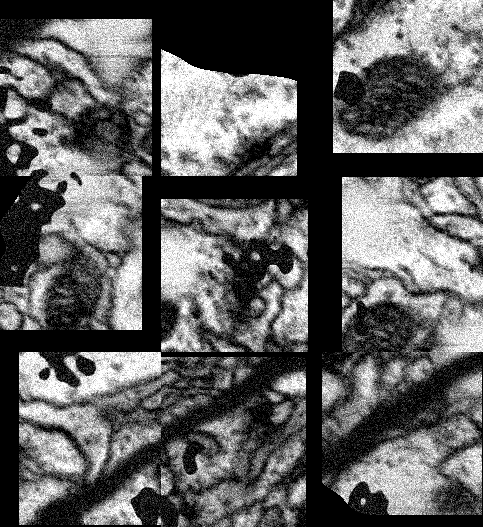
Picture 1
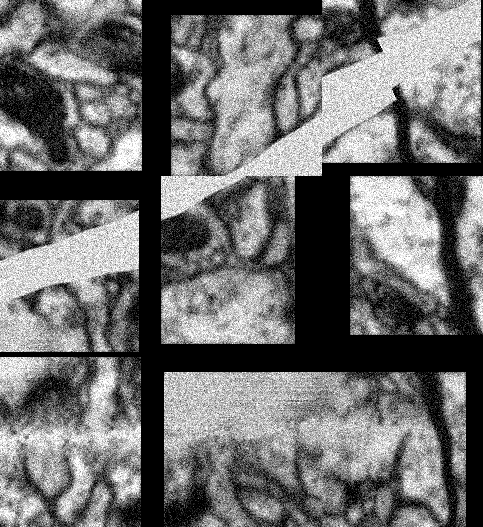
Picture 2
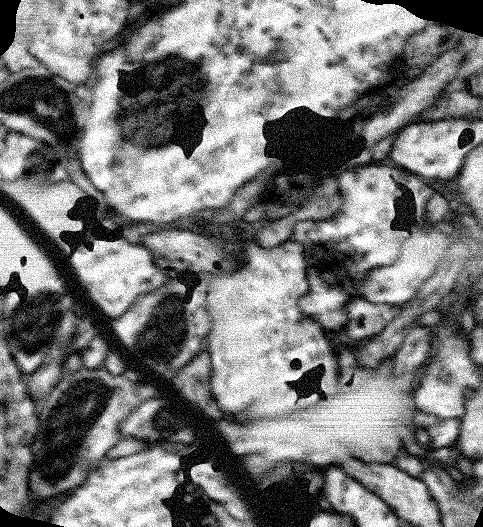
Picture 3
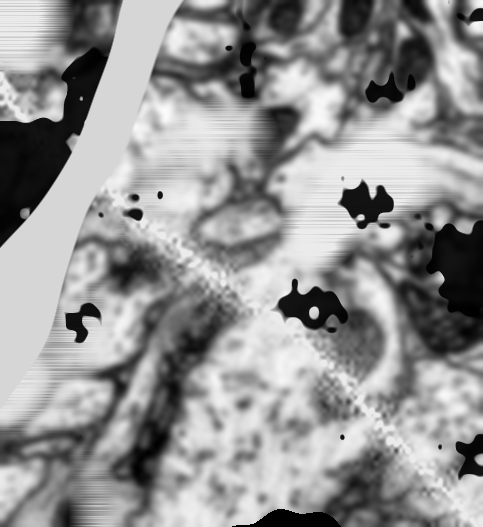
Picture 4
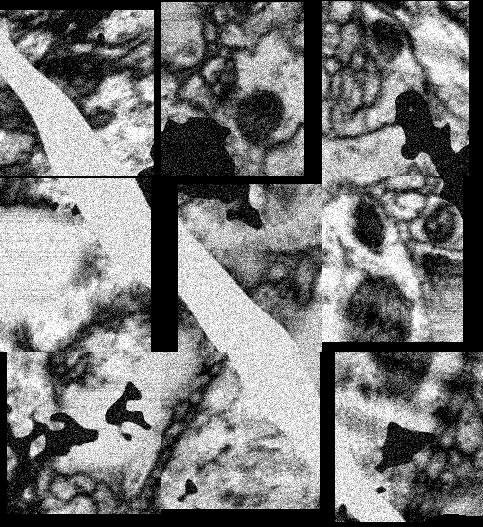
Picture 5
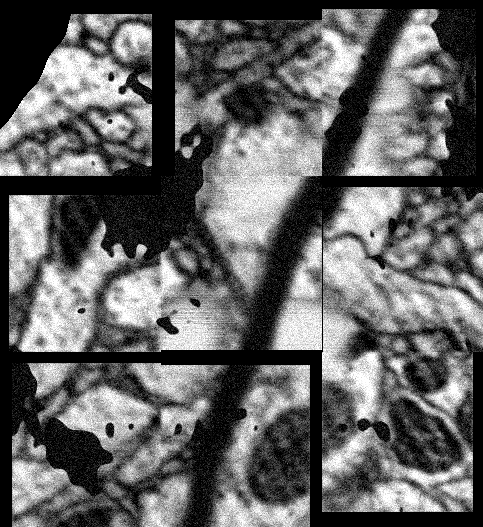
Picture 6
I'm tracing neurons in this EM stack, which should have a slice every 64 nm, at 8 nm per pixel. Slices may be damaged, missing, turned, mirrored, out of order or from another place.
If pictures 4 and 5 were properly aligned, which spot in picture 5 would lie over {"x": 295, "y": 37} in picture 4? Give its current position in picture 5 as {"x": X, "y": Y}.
{"x": 251, "y": 23}

